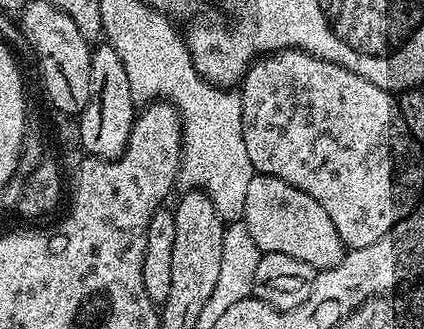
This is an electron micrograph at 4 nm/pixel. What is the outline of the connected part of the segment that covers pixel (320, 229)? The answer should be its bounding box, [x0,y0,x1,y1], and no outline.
[242,173,345,271]

